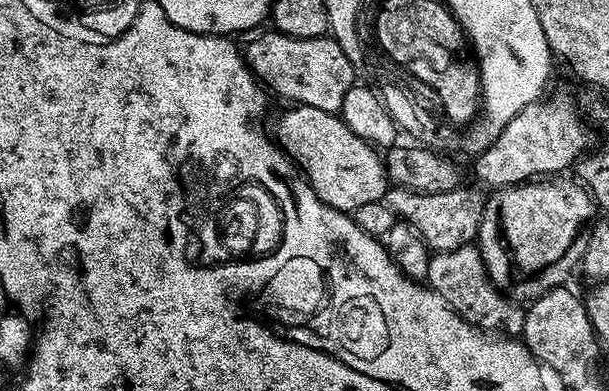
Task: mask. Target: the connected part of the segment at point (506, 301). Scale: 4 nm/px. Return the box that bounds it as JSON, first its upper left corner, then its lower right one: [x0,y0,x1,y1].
[427,245,524,337]

